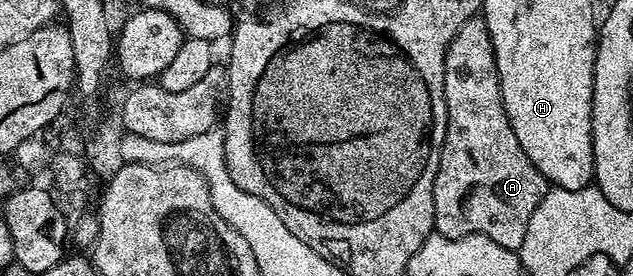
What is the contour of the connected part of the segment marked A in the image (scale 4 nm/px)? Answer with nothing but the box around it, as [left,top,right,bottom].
[433,18,547,252]

